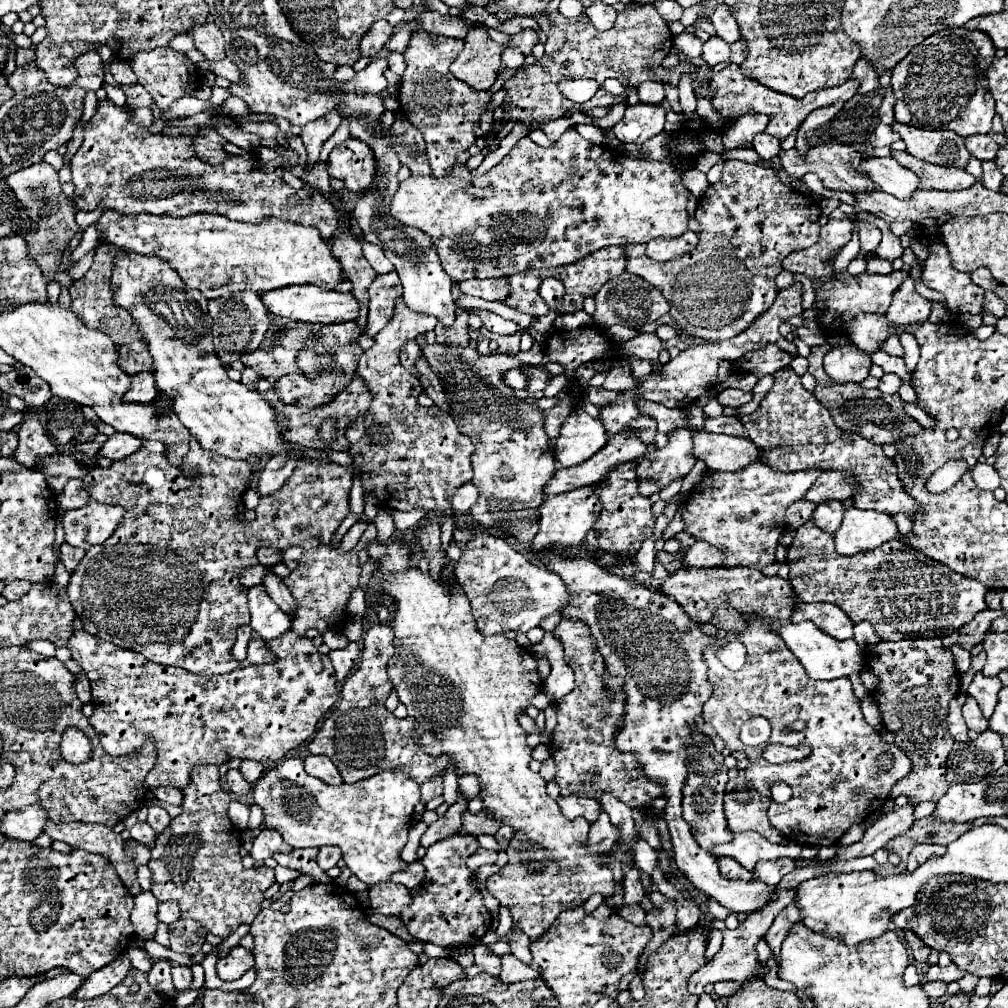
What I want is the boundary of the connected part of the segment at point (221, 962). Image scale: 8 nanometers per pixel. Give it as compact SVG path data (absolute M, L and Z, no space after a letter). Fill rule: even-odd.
M238 945L230 949L226 957L218 959L216 967L218 967L218 977L222 981L234 981L254 967L254 955L250 949L244 949L242 945Z

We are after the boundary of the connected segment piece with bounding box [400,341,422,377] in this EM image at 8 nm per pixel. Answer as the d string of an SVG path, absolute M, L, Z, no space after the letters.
M408 341L408 347L404 347L404 353L402 353L402 365L414 375L414 377L418 377L418 369L416 369L416 361L420 359L420 355L422 355L422 351L420 351L420 347L418 347L418 343L416 341Z

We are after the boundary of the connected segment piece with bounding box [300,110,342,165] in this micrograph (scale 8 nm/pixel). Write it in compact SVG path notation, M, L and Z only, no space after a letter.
M332 110L325 115L325 119L316 119L308 125L302 127L302 141L304 141L304 147L306 147L306 161L308 163L316 163L318 157L320 157L320 151L322 151L322 145L324 141L338 129L338 125L341 124L342 117L338 110Z

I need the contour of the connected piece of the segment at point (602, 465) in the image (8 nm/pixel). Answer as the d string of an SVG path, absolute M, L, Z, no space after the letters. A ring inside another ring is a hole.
M624 429L608 439L608 445L592 457L592 461L584 461L584 465L576 465L572 469L558 469L548 483L546 495L560 495L580 487L594 485L610 475L618 465L626 461L636 461L646 455L646 445L636 437L632 429Z

